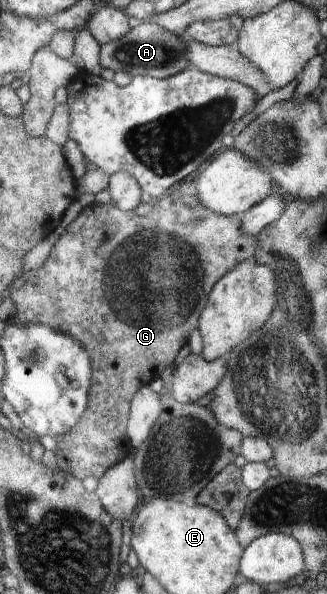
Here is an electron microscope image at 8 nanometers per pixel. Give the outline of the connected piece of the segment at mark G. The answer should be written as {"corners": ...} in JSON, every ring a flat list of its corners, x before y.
{"corners":[[193,179,179,183,166,197,153,201,153,209,147,216,139,216,134,210,122,211,112,203,94,202,83,207,78,218,57,239,44,265,23,273,32,283,32,289,38,291,46,285,48,293,42,293,40,297,36,293,36,299,40,299,42,311,50,313,50,317,54,315,49,321,52,327,72,336,84,349,90,349,89,360,94,361,94,389,89,389,90,409,85,409,74,427,72,439,60,441,58,449,54,449,59,470,71,473,79,480,88,475,99,480,114,464,132,455,129,435,126,435,132,397,140,388,152,383,164,365,172,366,178,351,196,329,200,309,209,303,208,293,222,276,243,261,254,258,256,251,257,237,242,229,240,217,223,216,202,205]]}

